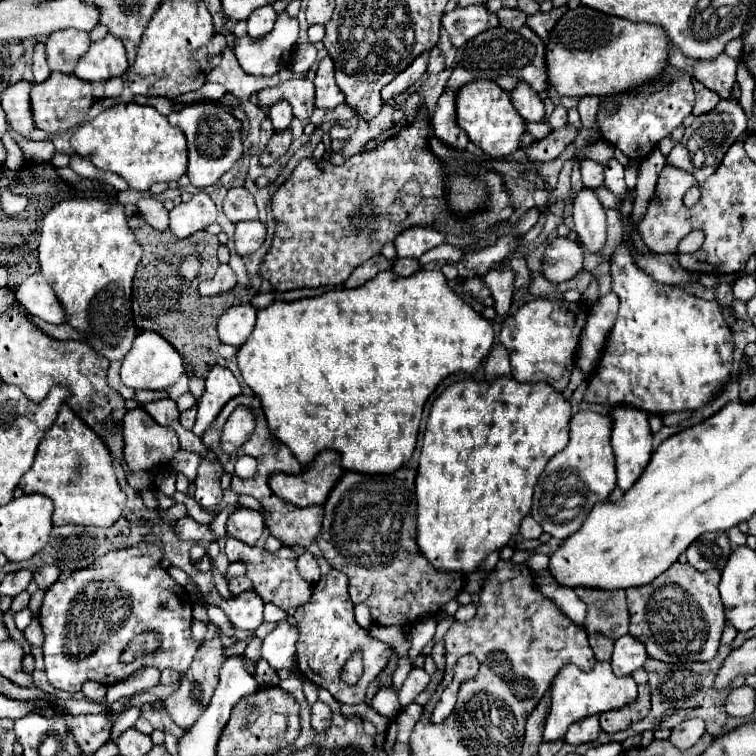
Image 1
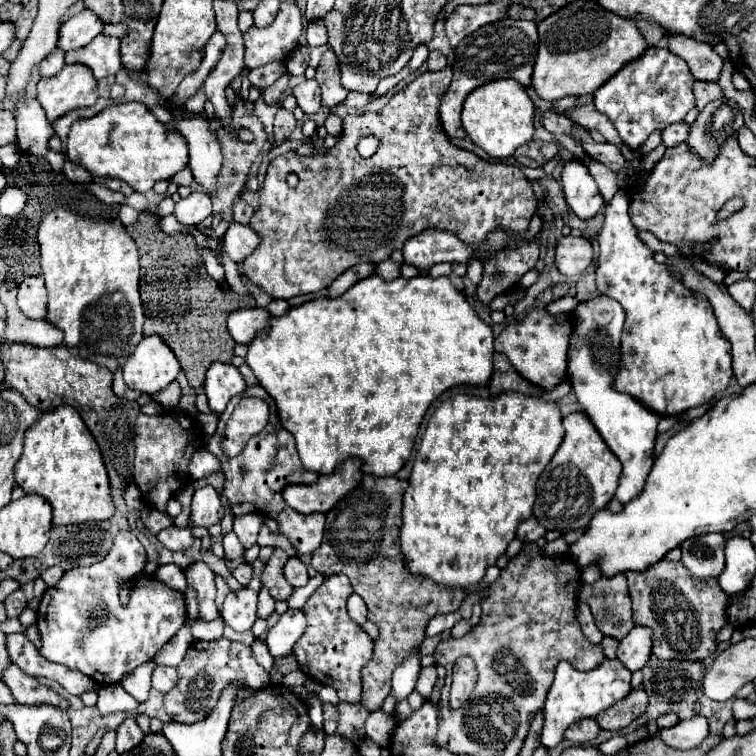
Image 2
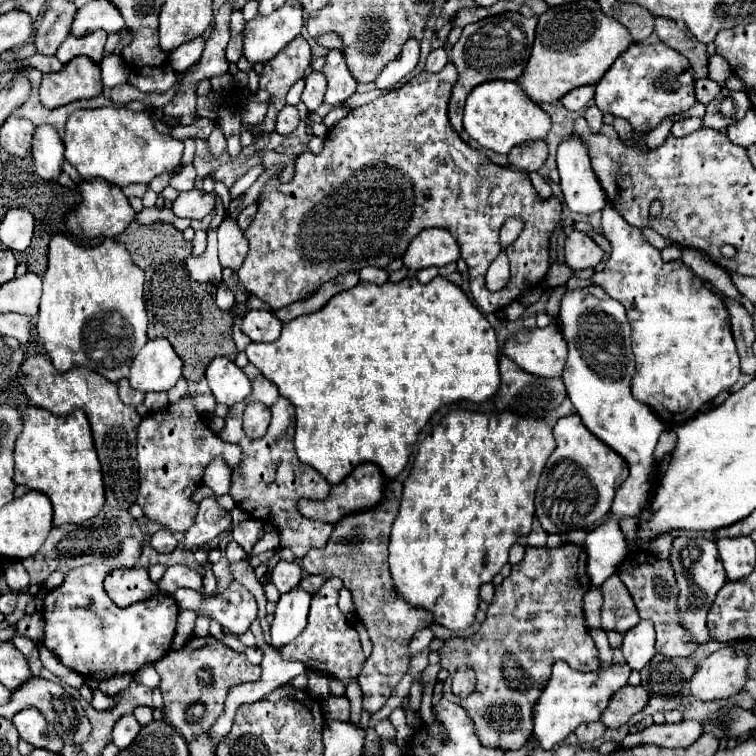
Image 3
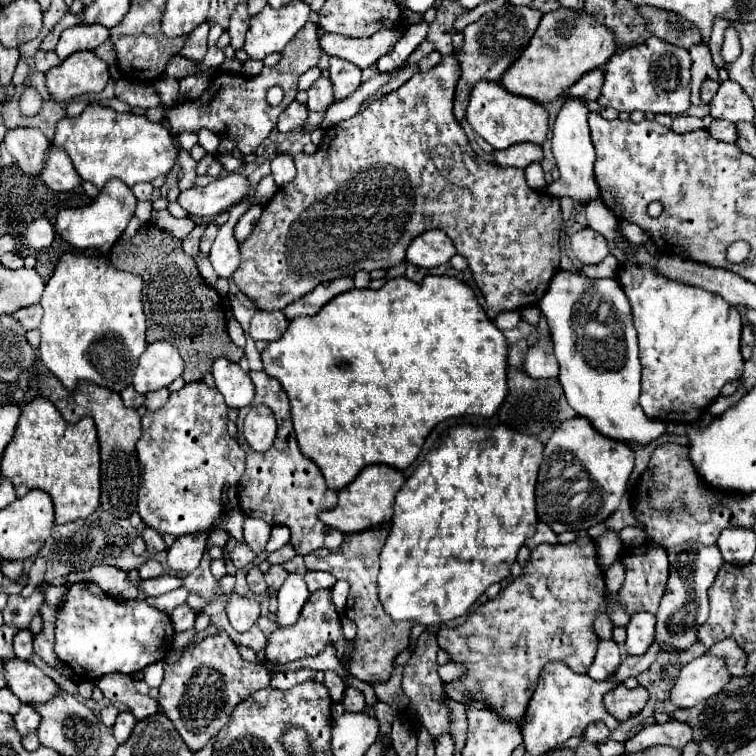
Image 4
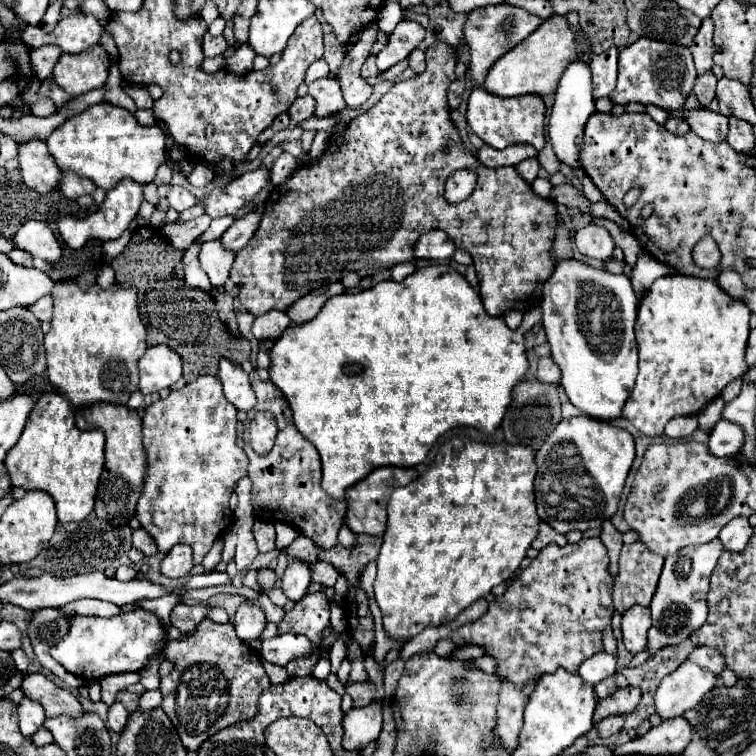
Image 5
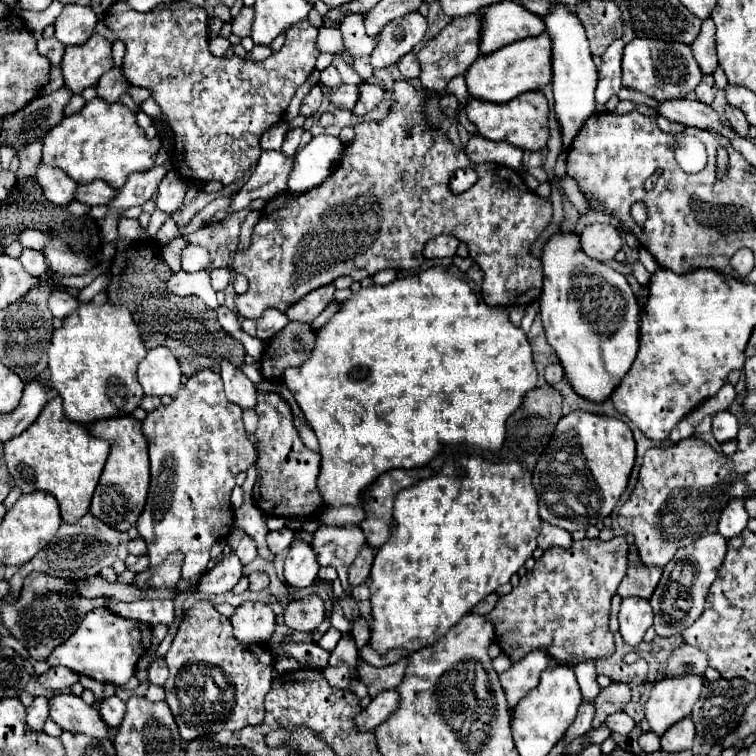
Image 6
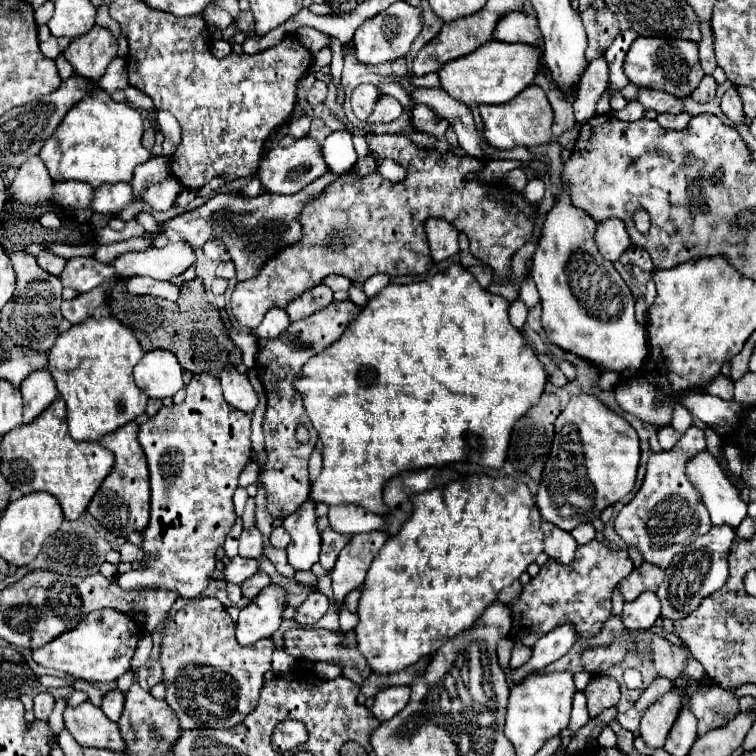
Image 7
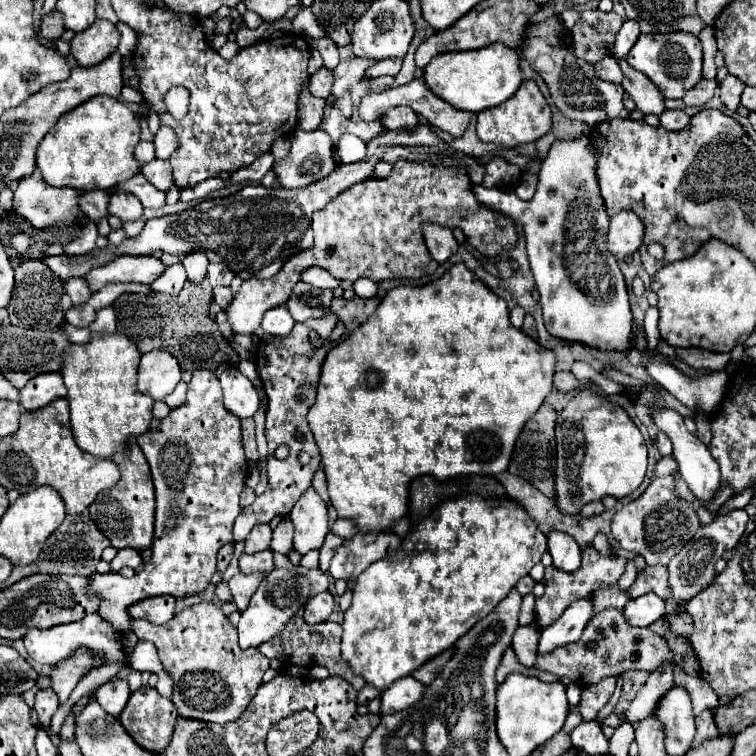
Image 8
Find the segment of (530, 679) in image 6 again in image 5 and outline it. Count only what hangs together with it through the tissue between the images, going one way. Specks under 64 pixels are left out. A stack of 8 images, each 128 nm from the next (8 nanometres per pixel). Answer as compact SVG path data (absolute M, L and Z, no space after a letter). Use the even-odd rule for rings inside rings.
M504 682L500 688L498 698L498 710L496 710L496 730L494 730L494 742L500 744L504 750L512 754L516 750L516 738L522 726L522 712L524 706L534 690L534 682L522 688L516 688L510 682Z

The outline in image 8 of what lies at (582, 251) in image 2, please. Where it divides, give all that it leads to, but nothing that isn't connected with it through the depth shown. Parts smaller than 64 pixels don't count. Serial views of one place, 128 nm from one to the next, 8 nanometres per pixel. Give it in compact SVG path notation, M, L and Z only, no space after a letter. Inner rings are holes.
M620 212L610 218L608 234L606 234L606 248L614 254L616 260L624 260L626 256L634 254L644 236L642 220L632 212Z

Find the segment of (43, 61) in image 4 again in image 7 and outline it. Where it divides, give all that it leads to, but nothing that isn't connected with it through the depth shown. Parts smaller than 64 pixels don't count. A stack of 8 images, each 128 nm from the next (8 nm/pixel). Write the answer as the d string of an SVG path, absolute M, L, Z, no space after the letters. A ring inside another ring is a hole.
M50 36L46 42L40 42L40 50L44 56L50 56L50 58L58 58L62 54L62 50L70 44L68 38L56 38L56 36Z

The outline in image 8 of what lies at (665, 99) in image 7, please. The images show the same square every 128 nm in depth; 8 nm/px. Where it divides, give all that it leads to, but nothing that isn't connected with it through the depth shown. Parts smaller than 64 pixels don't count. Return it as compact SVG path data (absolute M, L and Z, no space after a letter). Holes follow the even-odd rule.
M620 62L624 80L622 86L624 90L632 96L632 100L636 102L636 108L640 108L644 114L662 114L664 106L664 96L660 94L660 90L656 90L656 86L642 74L636 72L628 66L628 62Z

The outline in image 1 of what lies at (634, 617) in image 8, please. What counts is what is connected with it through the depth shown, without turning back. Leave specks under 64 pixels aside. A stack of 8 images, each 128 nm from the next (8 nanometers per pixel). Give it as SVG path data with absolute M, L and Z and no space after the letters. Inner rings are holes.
M630 634L618 638L614 642L614 652L612 652L612 670L616 676L628 676L634 670L642 668L642 664L646 662L648 654L644 650L644 646L640 646L642 642L638 642L636 638L632 638Z

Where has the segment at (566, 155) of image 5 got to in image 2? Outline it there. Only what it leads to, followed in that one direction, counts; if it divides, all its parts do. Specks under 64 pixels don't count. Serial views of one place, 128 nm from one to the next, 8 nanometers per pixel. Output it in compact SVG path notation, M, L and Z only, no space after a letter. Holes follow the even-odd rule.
M578 160L566 162L562 172L562 186L564 196L570 206L570 210L580 220L590 220L598 214L598 210L604 206L604 200L598 192L598 186L586 166Z

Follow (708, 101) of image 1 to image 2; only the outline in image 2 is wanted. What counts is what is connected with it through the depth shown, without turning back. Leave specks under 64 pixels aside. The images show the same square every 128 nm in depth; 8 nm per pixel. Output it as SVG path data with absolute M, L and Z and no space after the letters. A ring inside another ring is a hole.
M694 82L694 96L696 96L696 108L702 110L706 104L710 104L712 100L718 100L724 96L722 88L716 82Z

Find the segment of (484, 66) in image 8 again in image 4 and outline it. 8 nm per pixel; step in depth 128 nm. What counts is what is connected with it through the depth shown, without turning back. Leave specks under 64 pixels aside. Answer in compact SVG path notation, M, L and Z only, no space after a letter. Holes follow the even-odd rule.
M560 8L542 16L526 52L512 68L508 68L500 84L508 92L530 98L538 104L552 102L560 98L572 86L572 82L576 82L576 78L582 78L584 72L604 66L614 52L616 38L612 36L612 30L608 26L592 20L592 16L584 12L584 8Z

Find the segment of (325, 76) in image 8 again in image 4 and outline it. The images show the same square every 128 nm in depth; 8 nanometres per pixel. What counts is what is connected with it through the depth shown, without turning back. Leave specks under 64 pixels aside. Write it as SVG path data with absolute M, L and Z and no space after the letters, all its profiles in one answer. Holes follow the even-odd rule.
M292 102L278 118L278 132L292 132L296 128L302 128L306 124L306 116L308 116L308 108L300 102Z

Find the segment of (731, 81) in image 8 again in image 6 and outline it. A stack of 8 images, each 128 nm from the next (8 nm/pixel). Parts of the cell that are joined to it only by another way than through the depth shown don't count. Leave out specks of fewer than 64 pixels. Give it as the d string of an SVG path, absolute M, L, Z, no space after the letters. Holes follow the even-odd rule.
M726 106L726 118L728 118L732 130L734 130L738 136L742 136L742 138L748 136L750 124L748 124L748 120L744 118L744 114L740 114L740 110L732 110L732 106Z

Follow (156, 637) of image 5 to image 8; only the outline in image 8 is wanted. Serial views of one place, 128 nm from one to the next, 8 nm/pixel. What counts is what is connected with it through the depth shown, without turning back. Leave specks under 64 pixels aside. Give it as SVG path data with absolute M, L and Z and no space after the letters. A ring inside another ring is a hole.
M88 614L84 616L80 622L70 622L64 626L54 626L48 630L28 630L28 634L24 636L24 646L28 650L28 654L32 656L32 660L36 660L38 664L58 664L66 658L70 658L78 648L86 648L96 656L102 656L102 664L108 662L124 662L124 636L116 634L114 626L104 622L104 618L100 618L100 614Z

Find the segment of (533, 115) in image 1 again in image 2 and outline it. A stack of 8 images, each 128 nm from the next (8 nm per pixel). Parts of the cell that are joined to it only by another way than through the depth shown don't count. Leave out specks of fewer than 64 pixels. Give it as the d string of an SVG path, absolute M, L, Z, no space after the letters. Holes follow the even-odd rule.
M542 112L542 126L552 134L570 134L572 120L568 116L560 116L554 112Z

